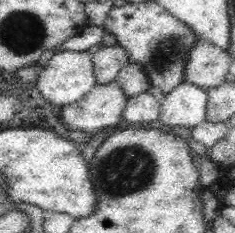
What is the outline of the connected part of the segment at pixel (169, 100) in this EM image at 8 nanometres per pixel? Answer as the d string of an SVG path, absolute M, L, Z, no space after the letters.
M183 82L165 95L159 108L161 127L192 128L205 121L207 91Z

